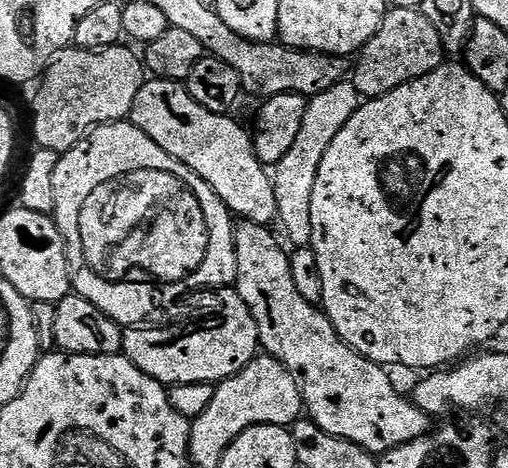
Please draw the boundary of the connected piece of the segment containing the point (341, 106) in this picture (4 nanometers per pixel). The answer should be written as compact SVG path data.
M353 82L337 83L324 93L313 96L307 102L304 122L292 149L272 171L274 192L276 193L277 222L282 223L286 235L294 247L308 247L312 241L312 189L316 186L316 173L320 173L320 161L328 153L328 145L336 141L336 133L348 125L348 121L358 112L360 96Z

